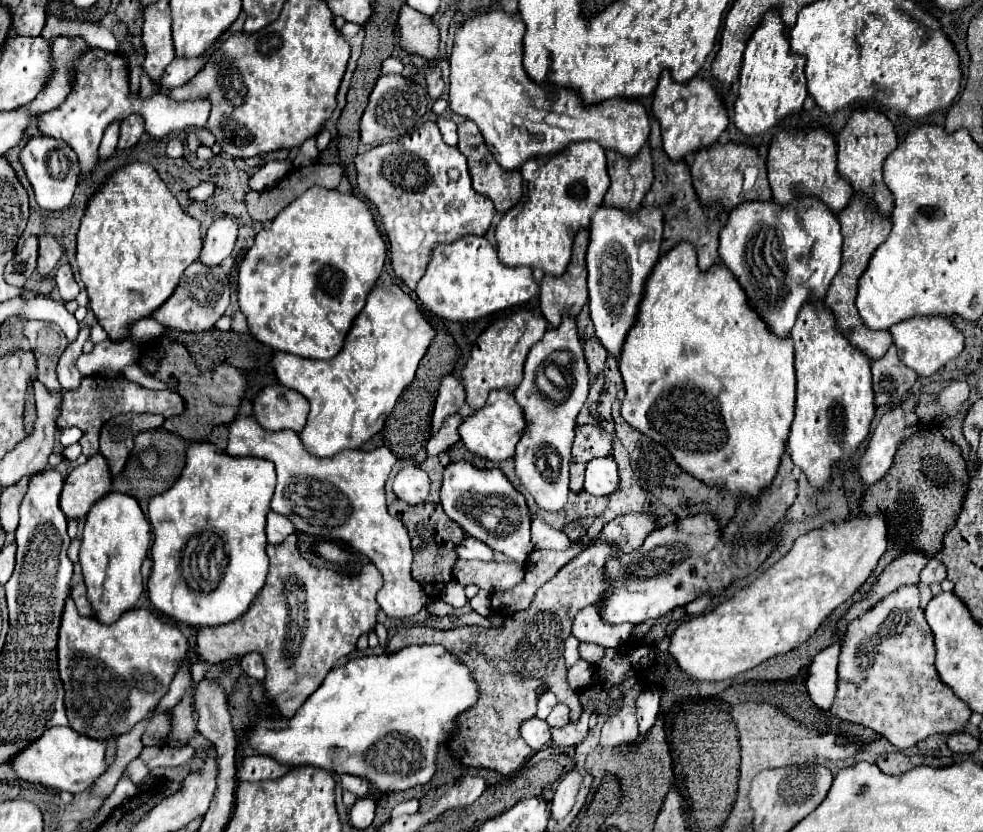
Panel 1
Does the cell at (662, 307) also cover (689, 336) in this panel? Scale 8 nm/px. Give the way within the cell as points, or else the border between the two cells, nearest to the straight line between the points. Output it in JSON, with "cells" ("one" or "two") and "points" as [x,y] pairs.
{"cells":"one","points":[[669,324]]}

